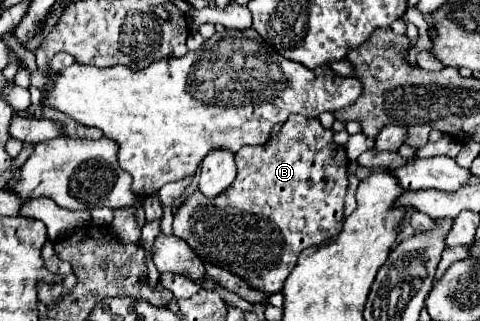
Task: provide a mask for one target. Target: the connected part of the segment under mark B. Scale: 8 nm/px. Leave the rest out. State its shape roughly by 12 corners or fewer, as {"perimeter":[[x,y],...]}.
{"perimeter":[[291,114],[173,234],[275,294],[345,220],[347,150]]}

